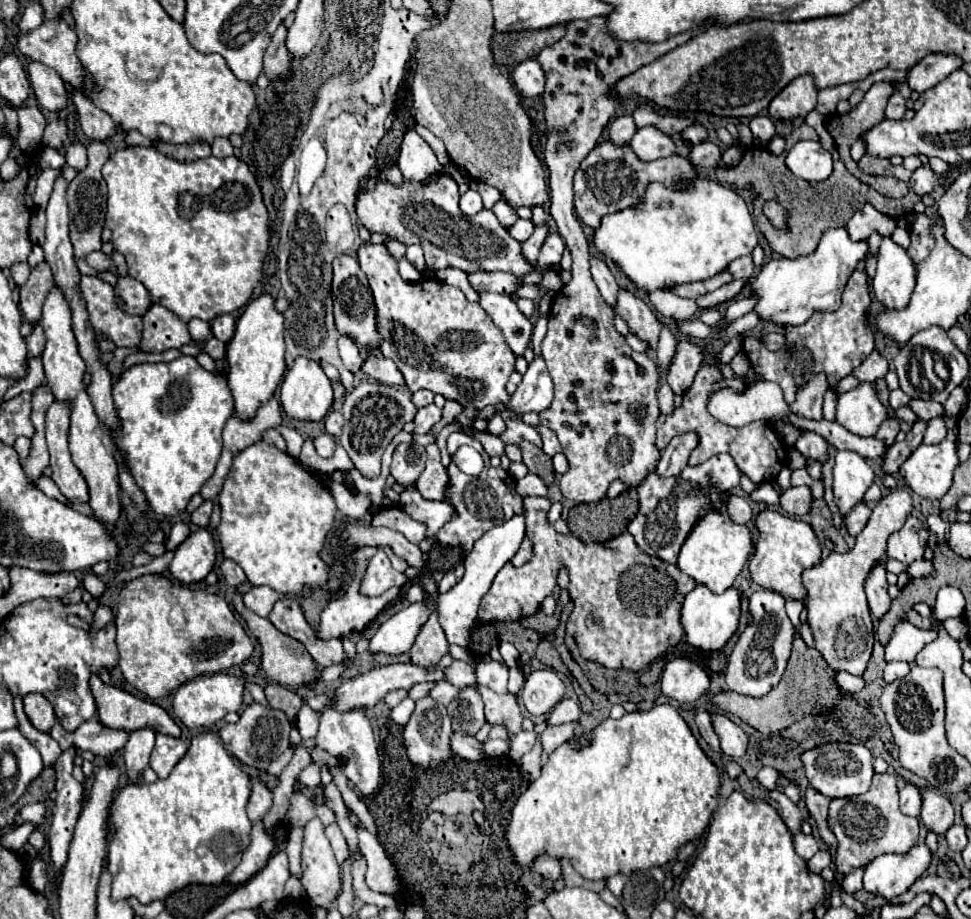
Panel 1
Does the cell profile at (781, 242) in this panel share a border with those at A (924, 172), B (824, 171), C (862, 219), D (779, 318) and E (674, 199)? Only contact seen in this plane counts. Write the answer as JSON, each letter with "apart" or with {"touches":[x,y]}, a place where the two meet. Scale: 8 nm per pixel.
{"A":{"touches":[915,192]},"B":{"touches":[789,168]},"C":{"touches":[875,208]},"D":{"touches":[815,247]},"E":{"touches":[727,185]}}

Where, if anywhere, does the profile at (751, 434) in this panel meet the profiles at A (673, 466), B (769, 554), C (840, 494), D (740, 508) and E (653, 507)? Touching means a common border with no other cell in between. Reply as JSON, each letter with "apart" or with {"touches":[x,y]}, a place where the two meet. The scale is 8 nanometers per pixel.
{"A":{"touches":[682,432]},"B":"apart","C":"apart","D":"apart","E":{"touches":[714,456]}}

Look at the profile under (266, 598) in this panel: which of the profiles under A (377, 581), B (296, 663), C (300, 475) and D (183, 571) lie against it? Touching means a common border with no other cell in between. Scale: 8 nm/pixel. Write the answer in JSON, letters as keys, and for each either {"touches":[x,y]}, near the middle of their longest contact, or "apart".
{"A":"apart","B":{"touches":[252,610]},"C":{"touches":[269,586]},"D":"apart"}

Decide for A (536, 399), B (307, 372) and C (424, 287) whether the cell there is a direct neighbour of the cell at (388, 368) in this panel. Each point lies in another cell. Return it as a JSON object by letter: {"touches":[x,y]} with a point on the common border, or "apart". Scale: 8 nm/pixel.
{"A":"apart","B":"apart","C":{"touches":[395,364]}}

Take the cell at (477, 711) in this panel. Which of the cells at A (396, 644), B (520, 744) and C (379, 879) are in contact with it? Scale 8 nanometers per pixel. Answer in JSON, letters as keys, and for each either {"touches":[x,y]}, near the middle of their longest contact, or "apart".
{"A":"apart","B":"apart","C":"apart"}

